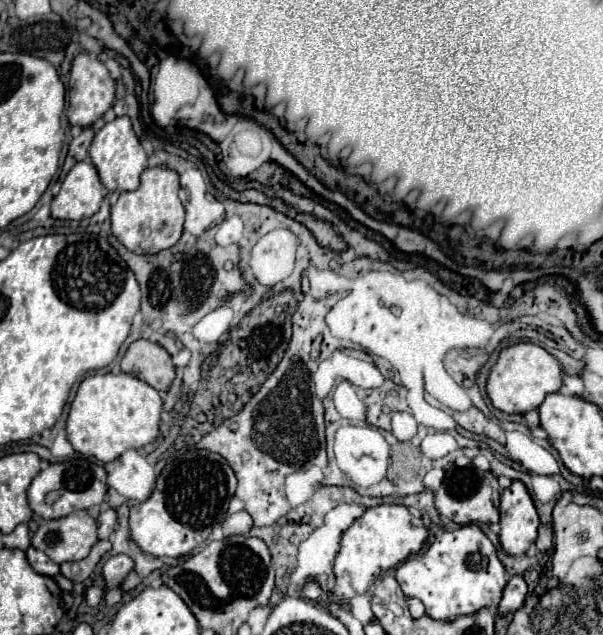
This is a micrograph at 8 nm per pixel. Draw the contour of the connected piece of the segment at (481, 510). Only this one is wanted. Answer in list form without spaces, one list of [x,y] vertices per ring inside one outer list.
[[[475,466],[455,468],[445,474],[445,480],[435,494],[435,508],[439,516],[455,524],[495,524],[499,522],[499,484],[491,472],[483,472]]]

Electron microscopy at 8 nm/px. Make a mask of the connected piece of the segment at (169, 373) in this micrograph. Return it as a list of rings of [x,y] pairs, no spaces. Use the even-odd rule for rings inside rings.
[[[137,340],[127,348],[121,370],[147,382],[155,390],[169,390],[175,380],[175,366],[169,352],[149,340]]]

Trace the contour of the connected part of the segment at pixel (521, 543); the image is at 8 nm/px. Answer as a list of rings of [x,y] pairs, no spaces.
[[[515,480],[507,490],[503,490],[499,524],[499,542],[509,556],[523,556],[535,542],[539,516],[523,482]]]

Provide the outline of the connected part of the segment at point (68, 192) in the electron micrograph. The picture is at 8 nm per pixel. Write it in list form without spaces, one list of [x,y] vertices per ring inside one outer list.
[[[79,162],[71,168],[51,202],[51,216],[59,220],[91,218],[105,196],[105,188],[91,162]]]

